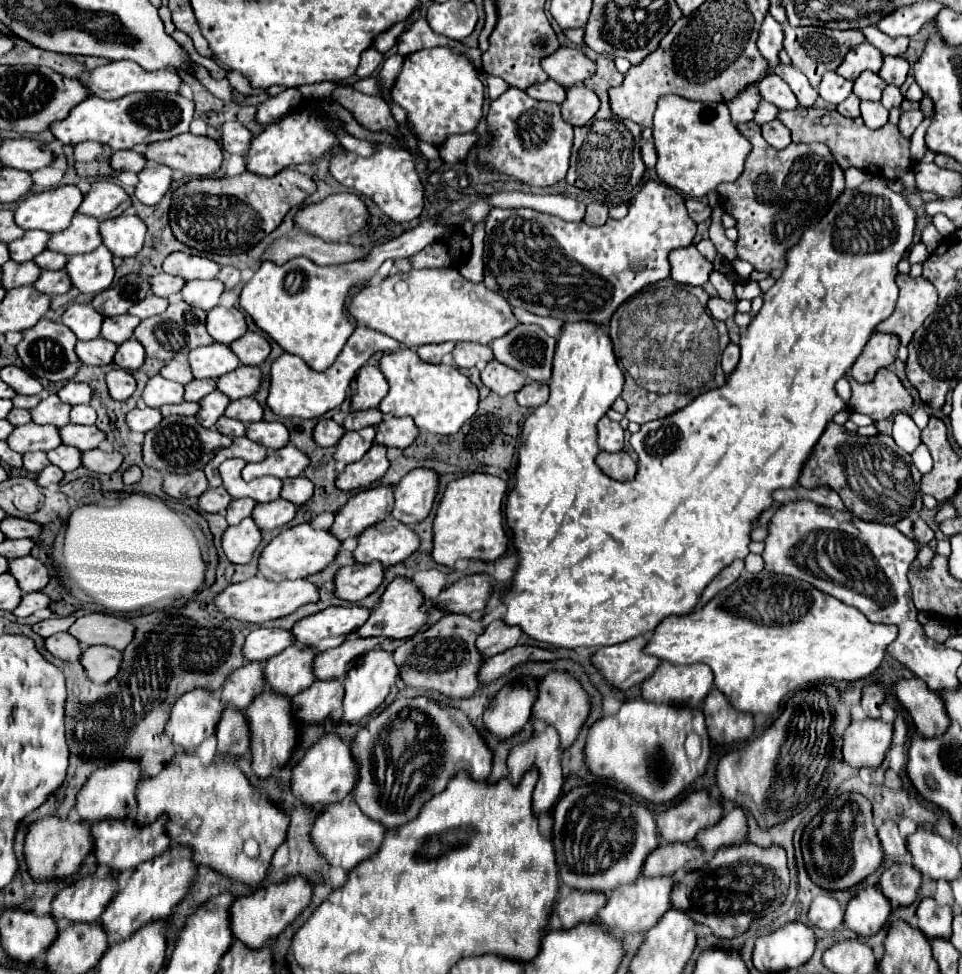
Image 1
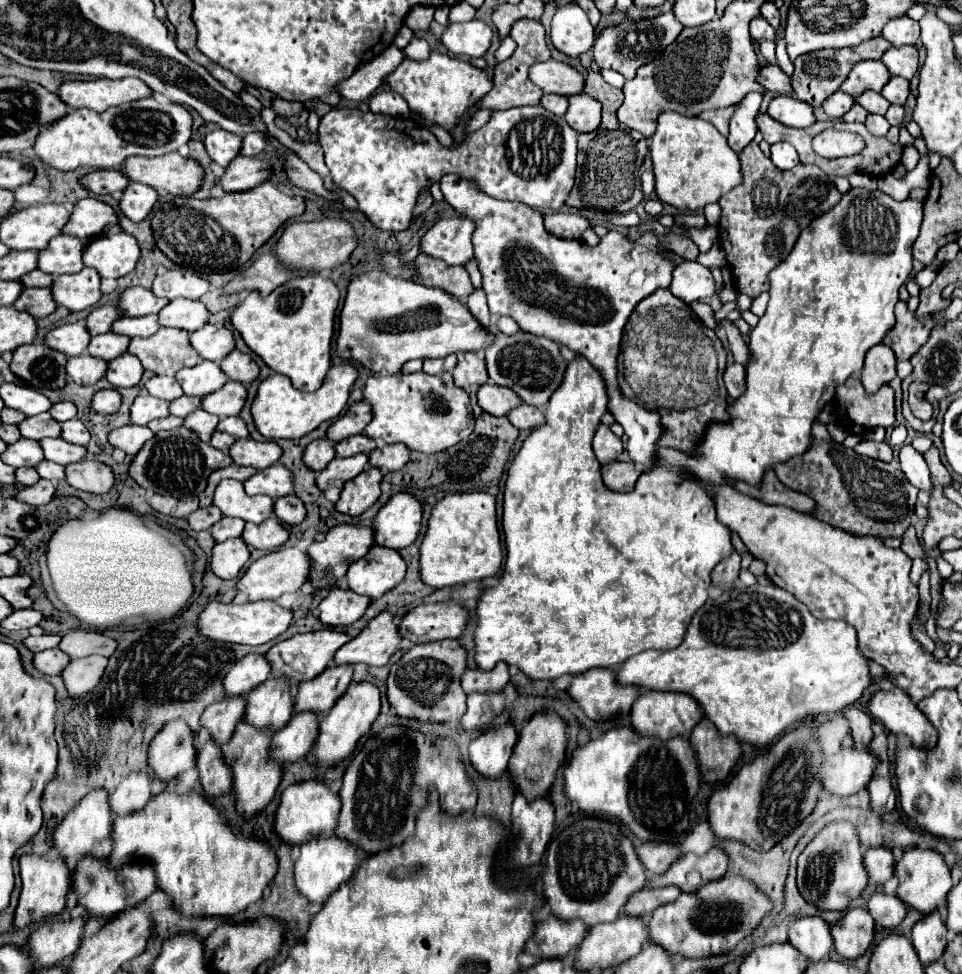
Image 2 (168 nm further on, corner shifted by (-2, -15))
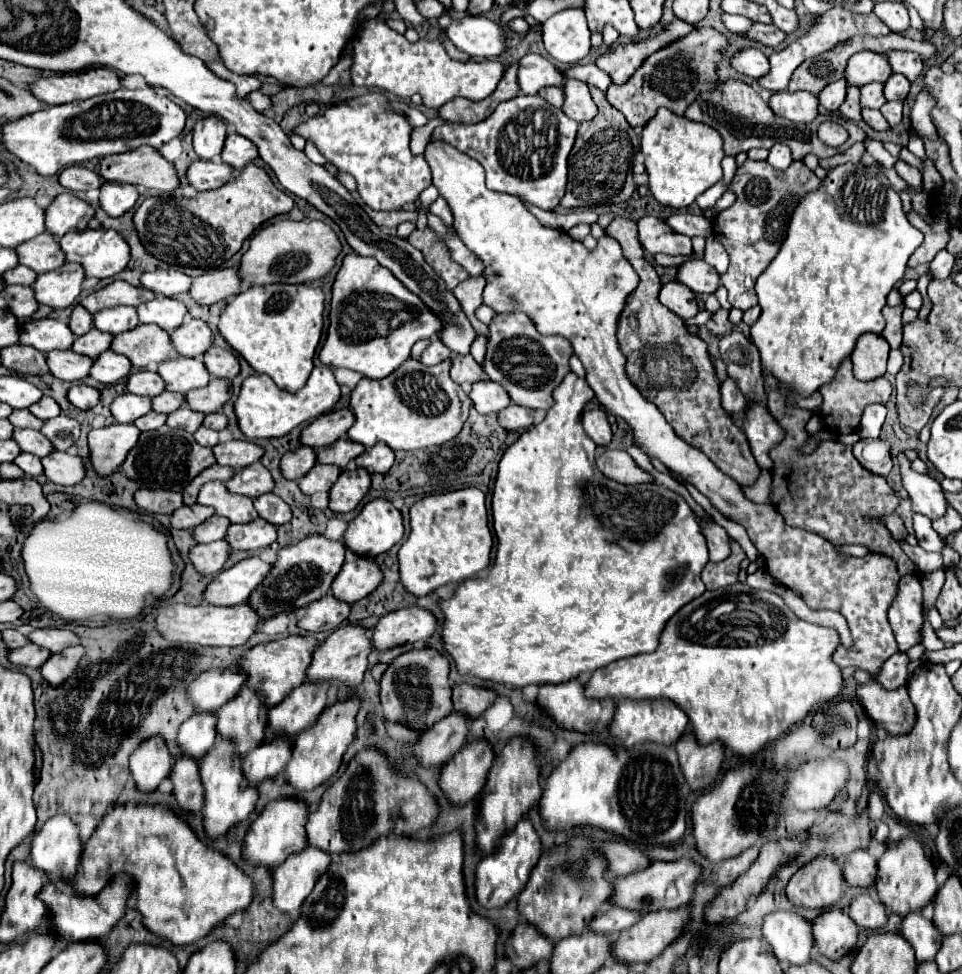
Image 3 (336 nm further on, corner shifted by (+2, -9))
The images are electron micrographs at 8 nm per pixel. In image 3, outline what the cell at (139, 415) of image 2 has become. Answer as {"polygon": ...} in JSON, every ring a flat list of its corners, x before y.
{"polygon":[[126,392,112,402,110,410,112,410,112,416,116,418,116,422,134,422,136,418,152,412,152,398]]}

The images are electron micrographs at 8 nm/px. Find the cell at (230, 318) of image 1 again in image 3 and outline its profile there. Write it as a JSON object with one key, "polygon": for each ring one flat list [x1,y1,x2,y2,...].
{"polygon":[[190,320,172,332,172,344,180,356,200,358,212,346,212,330,204,320]]}

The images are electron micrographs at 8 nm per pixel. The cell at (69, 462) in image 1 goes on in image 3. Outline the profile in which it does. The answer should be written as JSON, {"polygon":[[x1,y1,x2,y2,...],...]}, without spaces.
{"polygon":[[22,452,22,454,14,460,14,464,18,464,18,466,24,470,24,474,28,474,28,476,32,476,32,478,36,478,36,476,42,474,42,462,40,462,40,458,34,456,34,454]]}

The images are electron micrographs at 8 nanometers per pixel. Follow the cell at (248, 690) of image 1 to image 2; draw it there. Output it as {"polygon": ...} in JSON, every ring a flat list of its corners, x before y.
{"polygon":[[240,698,238,700,220,700,220,702,214,702,210,704,202,718,200,718,200,726,204,730,208,730,212,742,216,742,218,746,226,744,236,728,236,724,240,722,242,718,242,704,244,704,246,698]]}

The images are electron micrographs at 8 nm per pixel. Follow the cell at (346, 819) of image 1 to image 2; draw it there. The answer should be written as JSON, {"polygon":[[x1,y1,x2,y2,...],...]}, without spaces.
{"polygon":[[326,838,326,840,310,840,306,844,300,846,300,858,296,860,294,866,294,882,298,892,308,898,310,902,324,902,326,896,330,896,330,892,334,892,340,884,348,882,356,870,358,864,364,860,364,852,358,850,352,844,346,844,344,840,334,840,334,838]]}

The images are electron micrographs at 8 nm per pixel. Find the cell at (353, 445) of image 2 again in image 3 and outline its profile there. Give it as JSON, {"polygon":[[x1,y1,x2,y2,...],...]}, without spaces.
{"polygon":[[340,438,332,446,318,448,316,454,318,454,320,464,336,464,340,468,346,468,346,464,354,460,356,456,360,456,364,450,366,448,358,446,358,442,350,442,350,438]]}

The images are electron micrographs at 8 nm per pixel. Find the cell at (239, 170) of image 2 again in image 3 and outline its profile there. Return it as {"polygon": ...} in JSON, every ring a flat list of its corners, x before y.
{"polygon":[[198,160,188,168,188,182,196,190,214,190,230,182,238,174,232,166,226,166,226,162,208,162,208,160]]}

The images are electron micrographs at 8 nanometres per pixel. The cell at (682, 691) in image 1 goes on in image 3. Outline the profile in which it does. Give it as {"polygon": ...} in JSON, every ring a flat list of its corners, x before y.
{"polygon":[[618,702,614,720,610,724,610,732,614,738,618,738,626,748,638,744,638,742,658,742,658,744,674,744,682,732,686,730,686,714,674,706,674,702]]}

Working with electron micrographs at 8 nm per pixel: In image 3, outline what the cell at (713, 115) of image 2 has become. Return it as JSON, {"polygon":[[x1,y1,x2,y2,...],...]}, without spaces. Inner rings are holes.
{"polygon":[[728,80,728,82,722,82,722,94,720,94,720,90,716,90,716,92,698,96,698,98,688,106,686,118,696,120,696,122,706,122,706,124,712,126,714,130,718,130,720,136,722,136,722,140,724,140,724,152,726,152,726,154,732,154,732,156,736,156,738,152,748,152,750,148,772,148,774,144,782,142,782,144,790,146,794,160,802,160,802,158,808,156,808,154,816,154,818,158,830,158,830,156,834,156,834,154,838,154,838,152,844,152,844,150,850,148,854,142,866,138,866,132,864,132,860,126,856,126,852,120,846,120,846,118,842,120,842,118,830,116,830,114,826,114,826,116,820,114,820,116,818,116,814,122,810,122,810,124,794,124,794,122,790,122,790,120,786,120,786,118,780,118,780,116,776,116,776,114,770,110,770,106,760,98,758,90,756,90,754,86,742,82,742,80],[824,120,838,120,838,122,844,124,844,128,846,128,848,134,850,134,850,138,848,138,848,142,846,142,844,146,840,146,840,148,828,148,826,144,822,144,822,142,816,138,816,126,818,126,820,122,824,122]]}

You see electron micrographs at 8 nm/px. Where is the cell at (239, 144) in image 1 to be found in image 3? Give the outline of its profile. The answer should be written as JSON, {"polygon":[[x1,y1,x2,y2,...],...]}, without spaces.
{"polygon":[[210,116,194,126,192,136,194,136,194,152,204,160,212,160,218,154,222,154,222,146,226,140,226,126,220,118]]}

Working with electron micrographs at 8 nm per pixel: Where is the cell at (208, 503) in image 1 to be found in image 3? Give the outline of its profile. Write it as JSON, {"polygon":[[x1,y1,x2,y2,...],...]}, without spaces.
{"polygon":[[202,504,182,506,172,514,172,528,194,530,194,526,200,526,210,516,214,516,214,510,210,510,208,506,202,506]]}

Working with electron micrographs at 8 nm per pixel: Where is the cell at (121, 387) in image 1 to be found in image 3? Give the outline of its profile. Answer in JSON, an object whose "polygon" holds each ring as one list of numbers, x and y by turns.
{"polygon":[[76,384,68,392,68,400,80,410,88,410,100,402,100,390,86,384]]}

